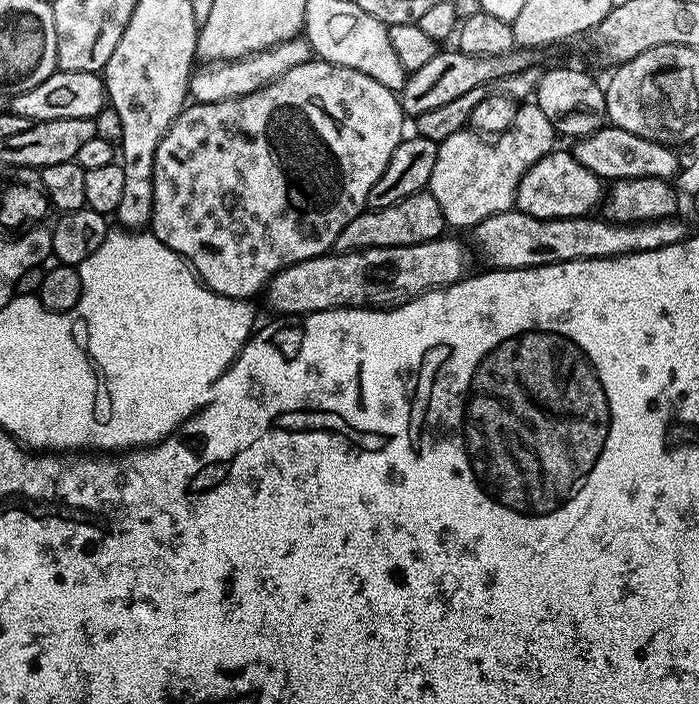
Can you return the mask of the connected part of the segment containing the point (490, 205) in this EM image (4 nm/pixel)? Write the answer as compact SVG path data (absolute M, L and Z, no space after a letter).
M524 102L517 107L512 125L500 136L487 140L465 130L439 141L438 162L434 162L428 188L442 206L445 225L471 230L478 222L509 211L515 205L518 184L534 162L557 147L556 140L558 133L550 118L536 103Z

